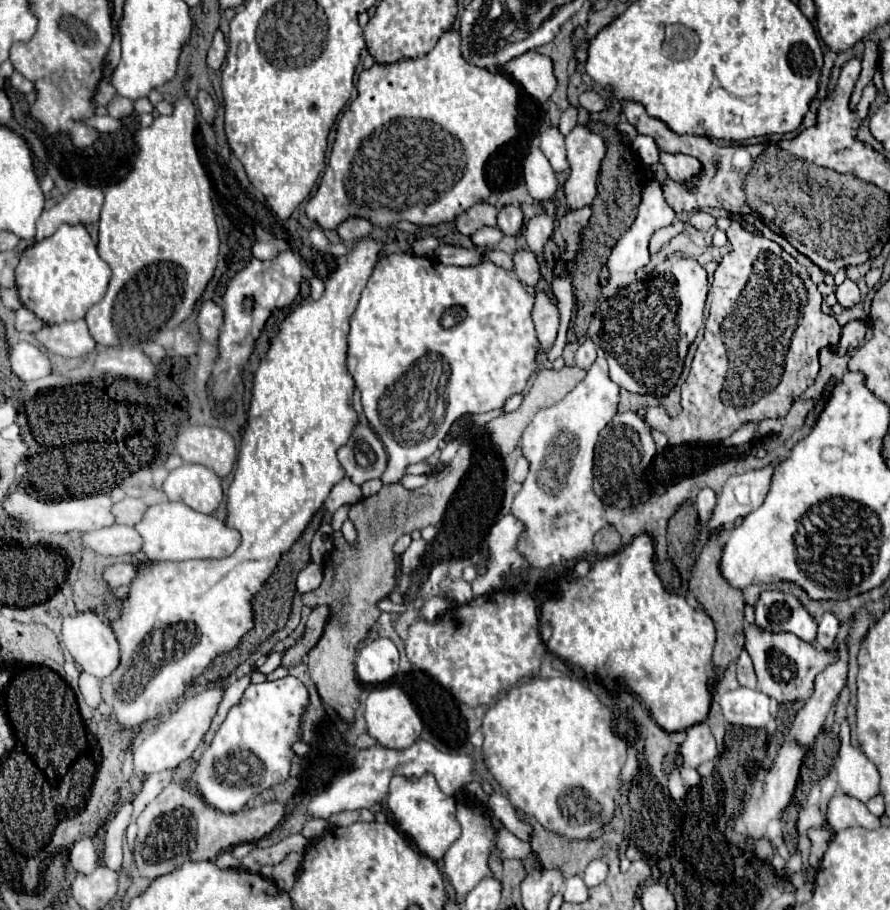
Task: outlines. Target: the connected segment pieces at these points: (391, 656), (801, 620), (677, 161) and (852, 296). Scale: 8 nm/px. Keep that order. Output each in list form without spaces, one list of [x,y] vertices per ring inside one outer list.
[[[375,638],[363,646],[355,660],[357,678],[363,684],[383,684],[399,668],[399,652],[389,638]]]
[[[765,590],[755,604],[755,624],[771,632],[791,632],[805,642],[815,640],[817,624],[805,606],[789,592]]]
[[[661,152],[661,162],[669,174],[671,180],[675,182],[685,182],[687,186],[691,186],[691,182],[703,172],[703,166],[697,158],[685,156],[685,154],[667,154]]]
[[[849,278],[837,286],[837,302],[845,308],[853,308],[857,302],[861,300],[861,294],[859,294],[859,288],[855,282],[851,282]]]

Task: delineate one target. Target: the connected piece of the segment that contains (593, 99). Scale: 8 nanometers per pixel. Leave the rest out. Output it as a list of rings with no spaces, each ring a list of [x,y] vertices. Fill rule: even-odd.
[[[583,92],[579,96],[579,106],[585,108],[587,112],[601,112],[607,108],[607,104],[609,102],[605,98],[601,98],[597,92]]]

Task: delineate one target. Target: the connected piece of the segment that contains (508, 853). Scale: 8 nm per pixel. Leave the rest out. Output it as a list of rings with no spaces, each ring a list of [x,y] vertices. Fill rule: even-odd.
[[[499,834],[499,848],[503,858],[521,858],[521,860],[527,858],[529,850],[525,850],[525,844],[529,842],[521,842],[513,834]]]

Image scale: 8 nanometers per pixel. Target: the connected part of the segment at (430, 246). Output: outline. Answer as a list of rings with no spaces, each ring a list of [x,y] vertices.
[[[421,238],[421,240],[415,240],[411,246],[409,246],[409,252],[417,254],[417,256],[433,256],[435,248],[439,246],[439,240],[437,238]]]

